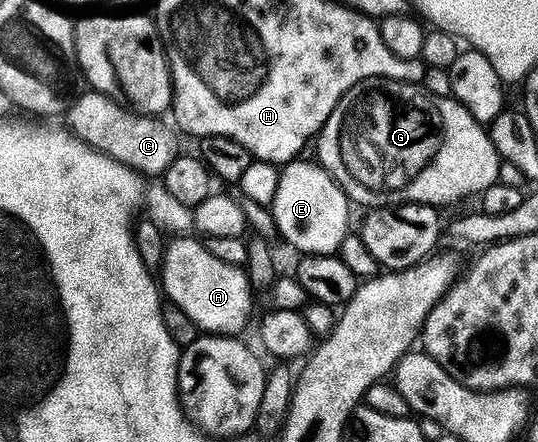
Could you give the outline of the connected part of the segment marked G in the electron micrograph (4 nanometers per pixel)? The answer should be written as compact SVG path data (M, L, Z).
M378 79L364 81L347 91L316 138L316 145L316 160L321 168L333 176L354 206L362 205L365 211L395 205L442 207L472 193L484 195L501 180L503 160L492 142L490 130L452 97L436 97L417 83Z

